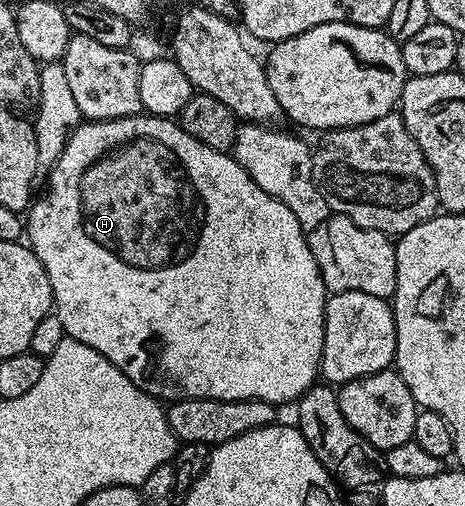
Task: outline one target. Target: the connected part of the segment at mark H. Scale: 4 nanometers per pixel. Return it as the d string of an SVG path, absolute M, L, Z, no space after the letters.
M143 113L133 115L132 117L124 117L123 119L86 121L75 129L68 141L68 145L64 145L64 153L60 153L56 165L50 168L50 174L45 180L44 186L46 186L46 192L39 199L37 196L28 208L30 216L27 214L24 219L24 235L28 240L30 250L38 258L40 265L44 265L44 269L48 273L48 281L52 285L52 293L54 294L54 307L69 338L88 345L88 349L96 349L96 353L100 353L108 361L112 361L112 365L116 365L116 369L120 369L125 373L141 391L147 391L149 395L153 395L162 401L173 401L176 399L219 399L220 401L259 399L265 403L275 405L281 405L281 403L293 404L309 387L315 386L322 366L324 317L326 316L326 301L328 298L322 274L316 265L316 257L312 257L312 249L310 248L307 232L302 230L300 221L296 221L296 216L293 215L292 209L288 209L288 205L276 201L276 197L264 193L264 189L260 189L260 185L256 185L256 181L252 181L252 177L248 177L246 170L234 160L233 154L217 151L216 149L208 149L208 145L200 145L200 141L196 141L196 137L189 135L181 125L170 117L159 117Z

